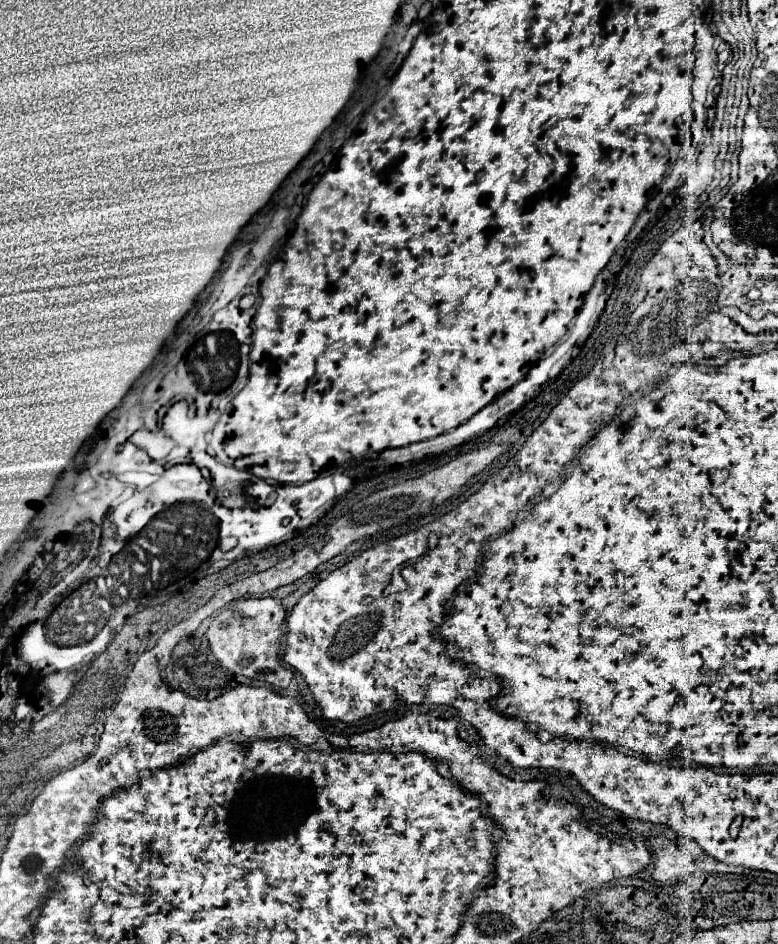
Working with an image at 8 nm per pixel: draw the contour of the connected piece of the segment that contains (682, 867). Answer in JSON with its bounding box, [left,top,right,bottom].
[651,838,695,882]

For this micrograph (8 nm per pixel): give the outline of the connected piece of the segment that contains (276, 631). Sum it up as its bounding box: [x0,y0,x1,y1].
[207,598,293,688]

